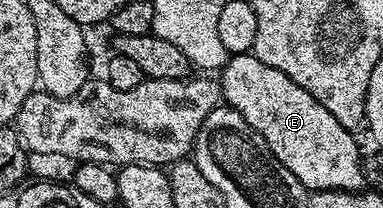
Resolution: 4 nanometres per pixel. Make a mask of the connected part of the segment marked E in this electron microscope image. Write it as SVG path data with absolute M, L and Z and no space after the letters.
M250 52L229 56L224 68L219 70L218 80L223 100L231 109L238 111L238 115L242 115L242 119L246 119L246 123L250 123L250 127L254 127L254 131L262 135L262 139L266 139L274 159L278 159L278 163L282 163L282 167L286 167L286 171L290 171L290 175L294 175L294 179L298 179L298 183L302 183L305 189L360 191L365 188L357 134L342 127L342 123L338 123L338 119L334 119L334 115L330 115L330 111L326 111L326 107L322 107L322 103L318 103L318 99L314 99L310 91L298 87L294 79L282 75L282 71L274 71L274 67L266 67L262 59Z

